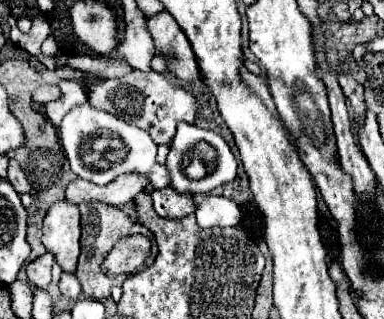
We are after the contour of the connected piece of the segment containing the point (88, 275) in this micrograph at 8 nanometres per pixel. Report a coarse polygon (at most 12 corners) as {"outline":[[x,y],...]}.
{"outline":[[83,202],[75,276],[87,298],[105,300],[128,275],[103,274],[103,260],[123,236],[145,226],[103,202]]}

